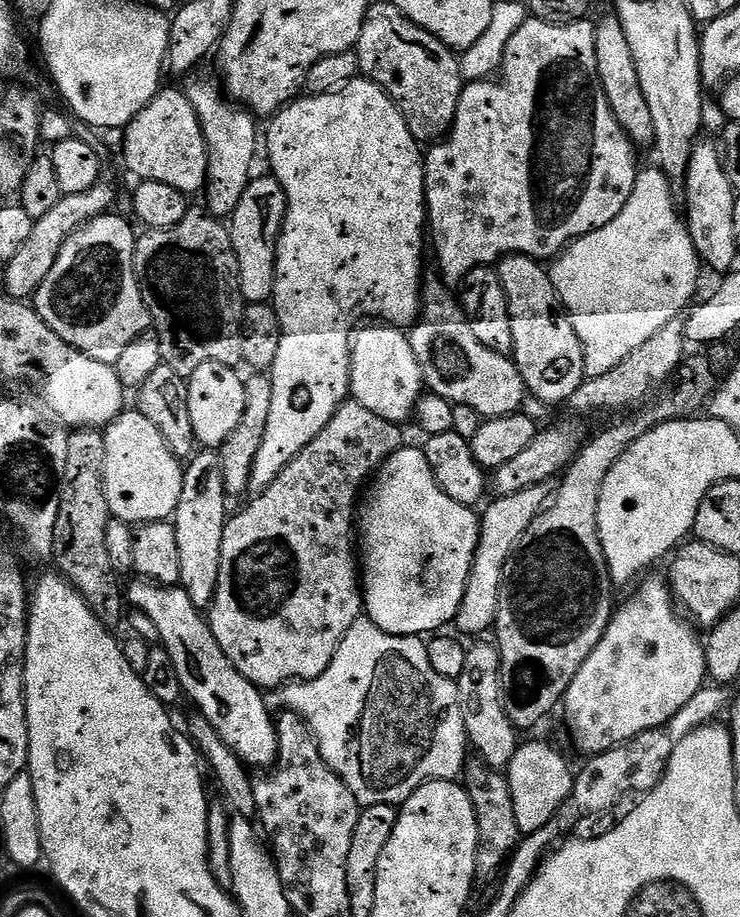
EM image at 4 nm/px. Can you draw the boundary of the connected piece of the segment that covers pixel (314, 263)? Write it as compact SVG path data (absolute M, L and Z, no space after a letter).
M357 78L351 80L345 88L330 94L305 95L303 98L297 98L284 108L281 108L275 116L271 117L268 128L268 160L272 163L270 168L271 175L276 177L277 182L282 186L282 190L286 194L286 202L288 203L288 213L284 216L284 225L280 231L280 241L276 247L276 281L274 282L274 290L272 291L271 305L276 309L278 314L278 322L280 323L280 333L282 334L282 342L278 342L278 358L274 358L274 366L270 369L272 377L272 385L274 386L274 399L270 402L270 418L266 421L266 435L262 438L262 447L258 450L258 458L254 458L254 470L250 472L250 486L248 492L259 494L264 492L274 482L274 478L278 478L278 474L282 474L284 467L303 450L307 444L314 442L314 438L318 438L318 434L322 434L322 430L326 426L326 422L330 422L330 418L334 418L337 410L344 405L345 400L349 399L352 382L350 380L350 368L352 366L352 338L354 329L369 316L369 321L383 322L388 326L395 326L401 330L407 329L420 319L420 309L422 307L422 275L420 271L424 268L424 248L426 252L426 201L424 199L424 156L422 155L421 145L416 143L414 137L410 134L410 130L406 126L406 122L402 118L402 114L398 110L398 106L394 101L384 93L384 89L379 88L372 80L367 78Z

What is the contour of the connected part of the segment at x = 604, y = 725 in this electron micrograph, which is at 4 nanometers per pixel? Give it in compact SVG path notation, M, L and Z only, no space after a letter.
M651 576L641 579L638 584L640 589L621 608L619 605L613 611L603 638L598 646L594 646L586 662L582 662L578 674L574 674L564 695L562 708L565 708L564 720L568 723L568 732L572 735L573 742L582 751L588 752L589 757L601 755L644 731L660 728L670 722L690 698L705 687L709 679L704 653L705 641L701 637L699 640L695 632L697 629L691 623L684 624L683 618L676 613L678 604L669 581Z

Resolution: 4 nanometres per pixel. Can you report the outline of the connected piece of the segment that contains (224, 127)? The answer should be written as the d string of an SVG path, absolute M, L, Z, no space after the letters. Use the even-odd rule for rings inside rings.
M215 79L196 80L186 88L188 101L198 114L202 134L208 151L208 175L202 189L207 211L217 218L231 217L238 206L249 180L253 179L252 159L256 156L257 117L246 108L237 106L226 98Z

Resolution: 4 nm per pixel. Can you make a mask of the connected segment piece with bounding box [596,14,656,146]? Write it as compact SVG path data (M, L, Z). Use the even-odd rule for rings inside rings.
M608 14L604 21L596 24L596 57L598 58L598 78L610 102L610 110L614 110L614 118L618 118L622 130L631 138L633 145L651 145L656 139L654 118L650 118L650 106L646 106L646 94L642 94L642 86L638 82L638 70L634 70L634 54L630 54L630 42L626 42L626 30L622 30L620 19L615 14Z

